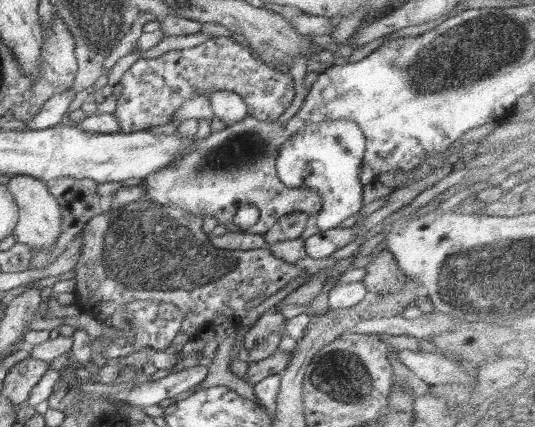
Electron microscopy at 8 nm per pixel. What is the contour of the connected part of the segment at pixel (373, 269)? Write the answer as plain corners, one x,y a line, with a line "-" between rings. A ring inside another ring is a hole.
387,249
380,252
375,250
372,254
371,261
364,267
367,273
362,281
366,289
381,295
397,292
397,289
403,287
407,277
403,270
400,270
393,254

